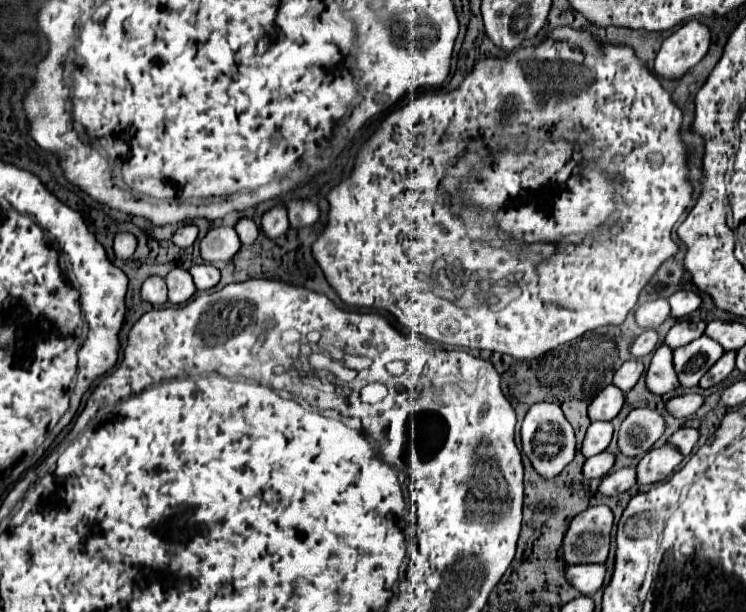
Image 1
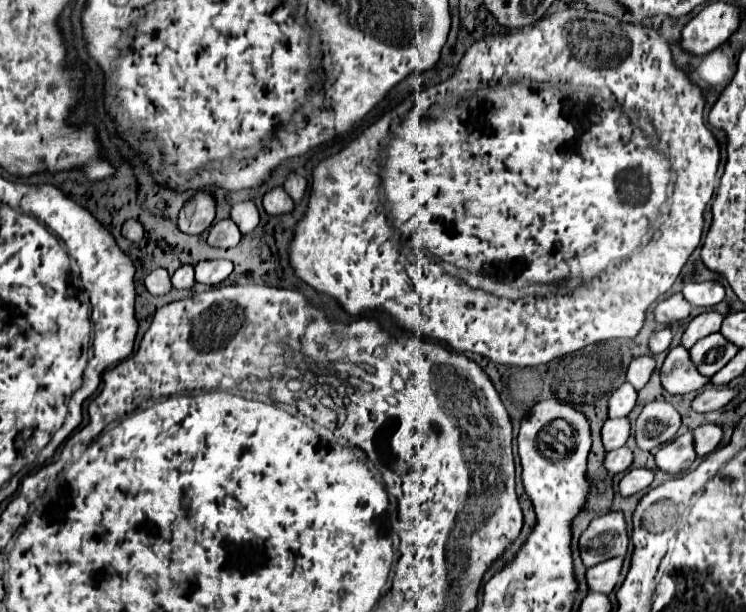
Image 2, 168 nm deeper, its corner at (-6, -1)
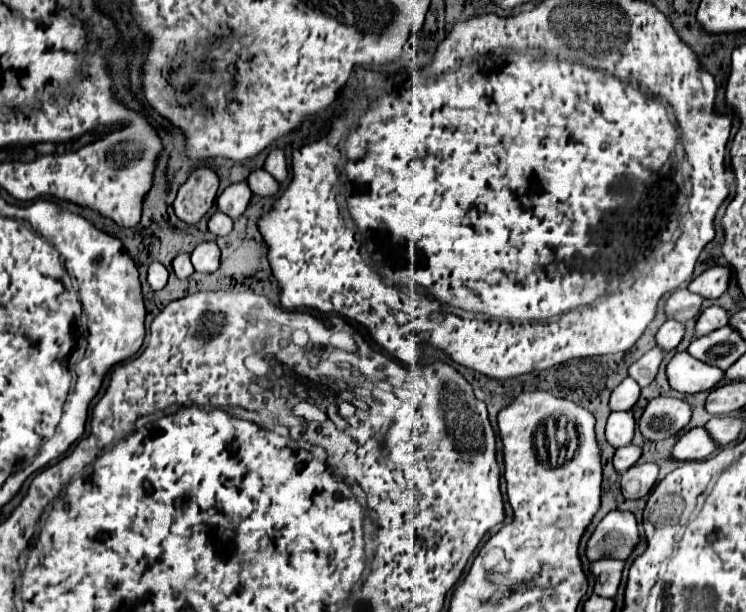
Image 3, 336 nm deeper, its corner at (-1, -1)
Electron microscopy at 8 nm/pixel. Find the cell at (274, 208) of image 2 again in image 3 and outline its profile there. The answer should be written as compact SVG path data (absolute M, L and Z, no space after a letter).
M259 169L259 171L253 171L247 179L249 187L253 193L257 193L259 197L273 197L277 191L279 191L279 183L265 171L265 169Z

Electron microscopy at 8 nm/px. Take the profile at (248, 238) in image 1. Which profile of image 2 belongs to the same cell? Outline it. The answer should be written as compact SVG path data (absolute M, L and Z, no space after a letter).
M242 201L242 203L234 203L232 209L230 209L230 217L232 221L240 227L240 233L246 235L246 233L252 233L254 227L258 225L260 221L260 215L258 215L258 209L252 201Z

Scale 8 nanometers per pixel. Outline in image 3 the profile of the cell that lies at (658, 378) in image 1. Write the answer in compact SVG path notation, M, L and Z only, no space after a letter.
M687 351L675 353L667 363L667 379L671 389L679 393L699 393L713 389L719 381L723 381L723 371L697 361Z

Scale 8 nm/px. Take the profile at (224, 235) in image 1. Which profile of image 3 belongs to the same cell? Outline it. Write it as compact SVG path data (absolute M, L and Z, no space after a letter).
M217 211L211 219L209 219L209 231L215 235L215 237L227 237L233 229L233 221L231 217L227 217L225 213Z

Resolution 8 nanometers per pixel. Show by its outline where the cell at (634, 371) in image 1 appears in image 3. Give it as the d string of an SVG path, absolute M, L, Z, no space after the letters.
M653 347L651 351L647 351L641 359L637 359L633 365L629 365L629 375L631 379L635 379L641 387L647 387L655 375L657 375L657 369L659 369L659 363L663 359L663 351L659 347Z

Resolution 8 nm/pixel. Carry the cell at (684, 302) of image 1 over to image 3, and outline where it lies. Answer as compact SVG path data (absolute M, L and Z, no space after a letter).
M715 265L703 271L699 277L695 277L687 285L687 289L701 295L703 299L717 299L727 291L727 285L729 285L729 269Z

